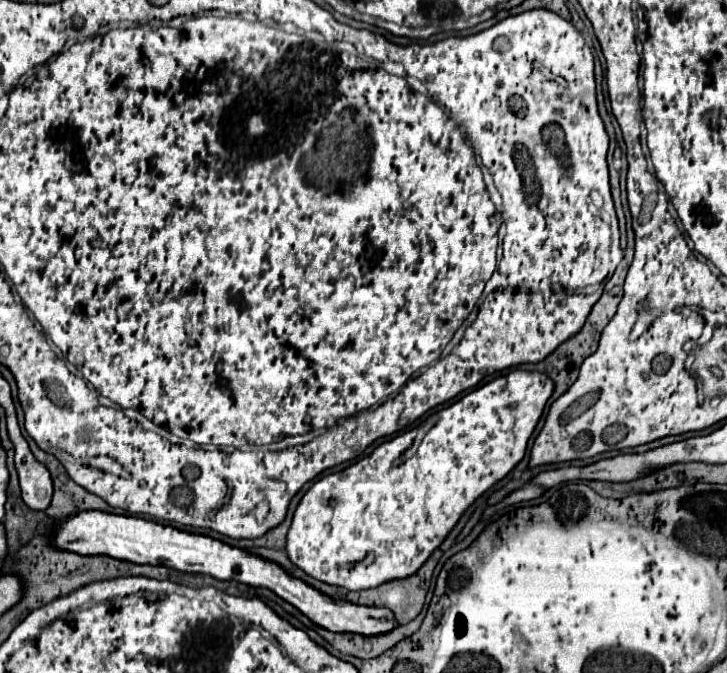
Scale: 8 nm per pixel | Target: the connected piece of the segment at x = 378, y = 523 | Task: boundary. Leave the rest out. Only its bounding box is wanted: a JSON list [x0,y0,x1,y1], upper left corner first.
[287,371,553,591]

